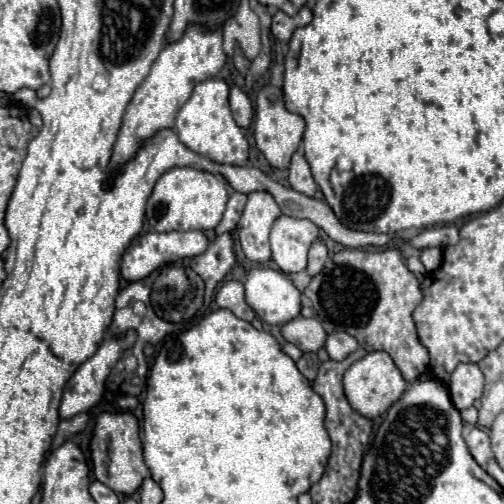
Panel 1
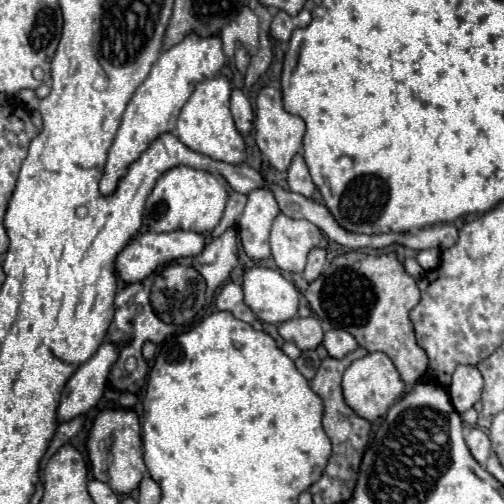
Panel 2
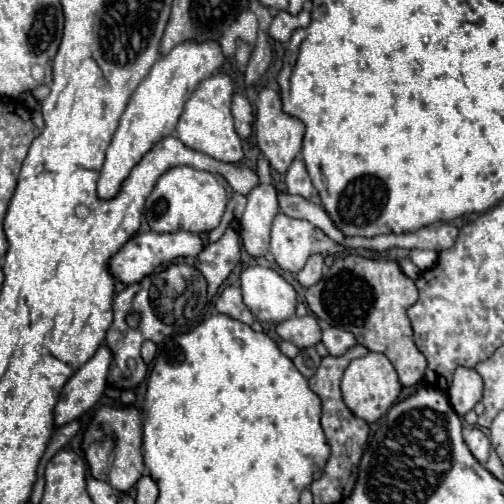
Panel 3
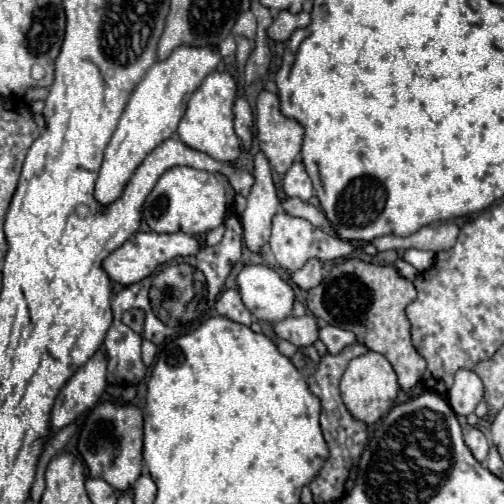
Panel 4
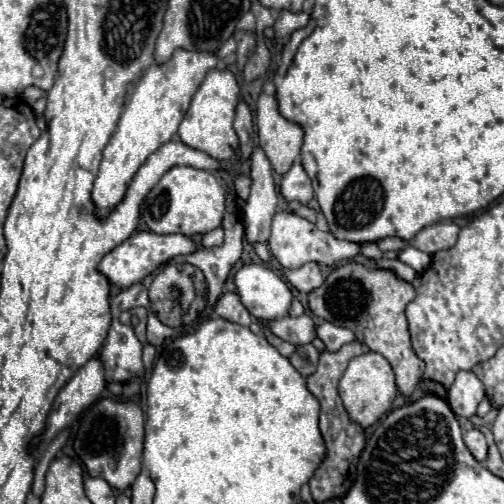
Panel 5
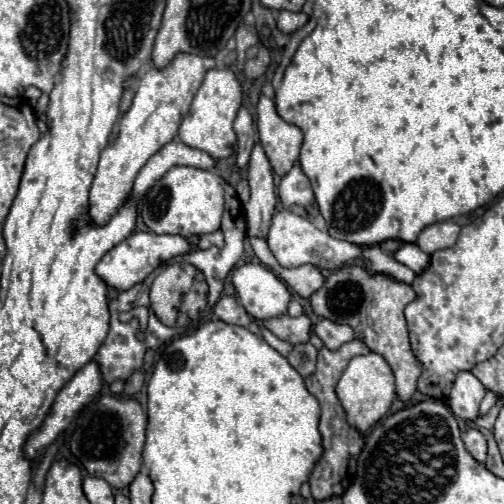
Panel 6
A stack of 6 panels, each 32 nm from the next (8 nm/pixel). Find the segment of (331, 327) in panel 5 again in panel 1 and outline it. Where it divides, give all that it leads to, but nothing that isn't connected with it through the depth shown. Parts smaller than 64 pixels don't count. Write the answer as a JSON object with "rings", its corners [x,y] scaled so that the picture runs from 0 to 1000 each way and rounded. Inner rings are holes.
{"rings":[[[655,659],[647,671],[647,694],[659,714],[683,714],[694,698],[710,690],[710,679],[687,659]]]}

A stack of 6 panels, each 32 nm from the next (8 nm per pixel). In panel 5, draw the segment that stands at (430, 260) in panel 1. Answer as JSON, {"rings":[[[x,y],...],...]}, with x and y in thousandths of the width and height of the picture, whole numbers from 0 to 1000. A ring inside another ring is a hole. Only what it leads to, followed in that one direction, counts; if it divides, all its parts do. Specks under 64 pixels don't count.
{"rings":[[[806,488],[802,496],[790,500],[790,516],[802,520],[802,524],[810,524],[810,528],[817,528],[817,532],[833,544],[833,540],[841,540],[841,532],[849,532],[849,524],[853,524],[853,504],[833,500],[833,496],[821,492],[821,488]]]}

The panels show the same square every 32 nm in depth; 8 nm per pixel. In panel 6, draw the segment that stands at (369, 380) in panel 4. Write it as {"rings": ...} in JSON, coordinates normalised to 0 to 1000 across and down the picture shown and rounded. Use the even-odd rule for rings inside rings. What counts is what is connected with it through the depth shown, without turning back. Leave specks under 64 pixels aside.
{"rings":[[[734,698],[726,706],[698,710],[667,762],[667,786],[687,817],[690,841],[702,853],[710,853],[714,861],[722,861],[734,845],[742,845],[774,813],[774,806],[786,790],[782,742],[778,742],[770,718],[742,698]]]}

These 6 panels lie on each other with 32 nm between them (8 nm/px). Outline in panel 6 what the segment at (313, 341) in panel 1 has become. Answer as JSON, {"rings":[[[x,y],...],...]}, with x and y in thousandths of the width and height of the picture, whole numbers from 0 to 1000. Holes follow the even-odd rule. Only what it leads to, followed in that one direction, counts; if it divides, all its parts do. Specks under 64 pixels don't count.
{"rings":[[[560,623],[560,627],[548,627],[548,631],[528,635],[524,647],[528,647],[544,667],[552,667],[552,671],[575,679],[575,683],[591,683],[591,679],[611,679],[619,639],[615,639],[611,627],[579,631],[579,627],[571,627],[571,623]]]}

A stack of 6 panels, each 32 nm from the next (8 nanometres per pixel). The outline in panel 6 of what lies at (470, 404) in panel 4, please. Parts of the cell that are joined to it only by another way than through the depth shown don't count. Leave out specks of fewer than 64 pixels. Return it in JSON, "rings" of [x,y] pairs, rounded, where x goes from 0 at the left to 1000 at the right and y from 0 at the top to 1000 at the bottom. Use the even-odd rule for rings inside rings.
{"rings":[[[913,738],[889,786],[889,806],[909,829],[940,833],[952,825],[952,798],[960,790],[960,778],[964,770],[940,742]]]}

